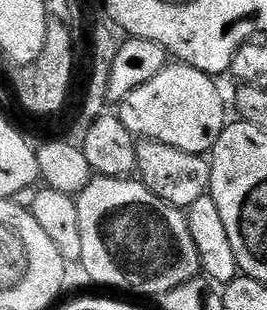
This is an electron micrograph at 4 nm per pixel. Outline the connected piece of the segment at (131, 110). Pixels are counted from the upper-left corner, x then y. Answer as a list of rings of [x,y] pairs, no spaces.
[[[171,62],[152,81],[132,89],[116,108],[118,120],[134,136],[155,139],[184,153],[206,155],[214,150],[220,133],[228,126],[226,103],[211,76],[186,63]]]

